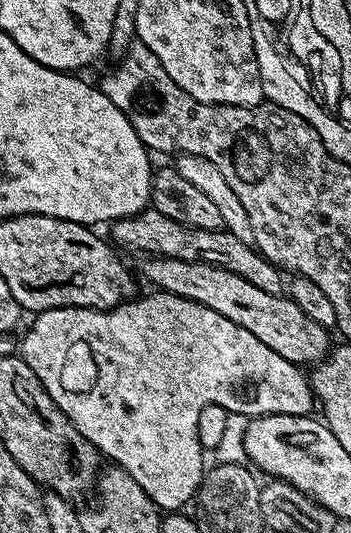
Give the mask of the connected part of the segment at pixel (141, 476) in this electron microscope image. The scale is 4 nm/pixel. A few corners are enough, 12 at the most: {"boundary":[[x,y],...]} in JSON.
{"boundary":[[151,292],[36,313],[21,356],[163,512],[197,420],[304,416],[308,375]]}

